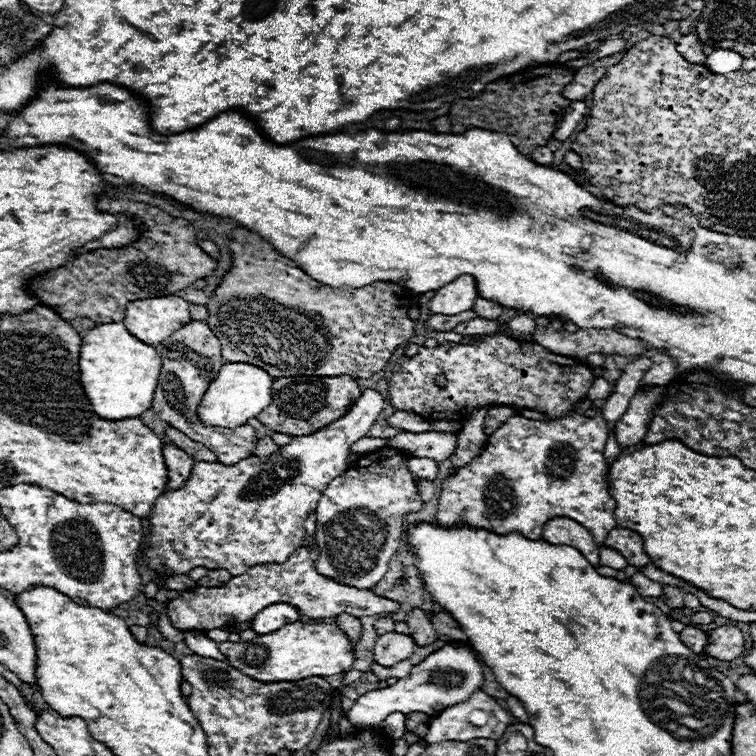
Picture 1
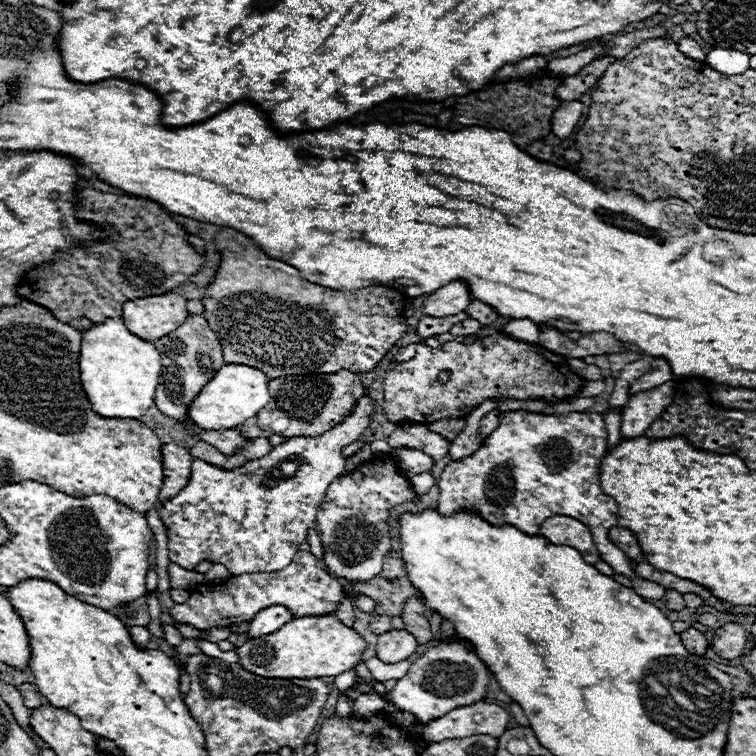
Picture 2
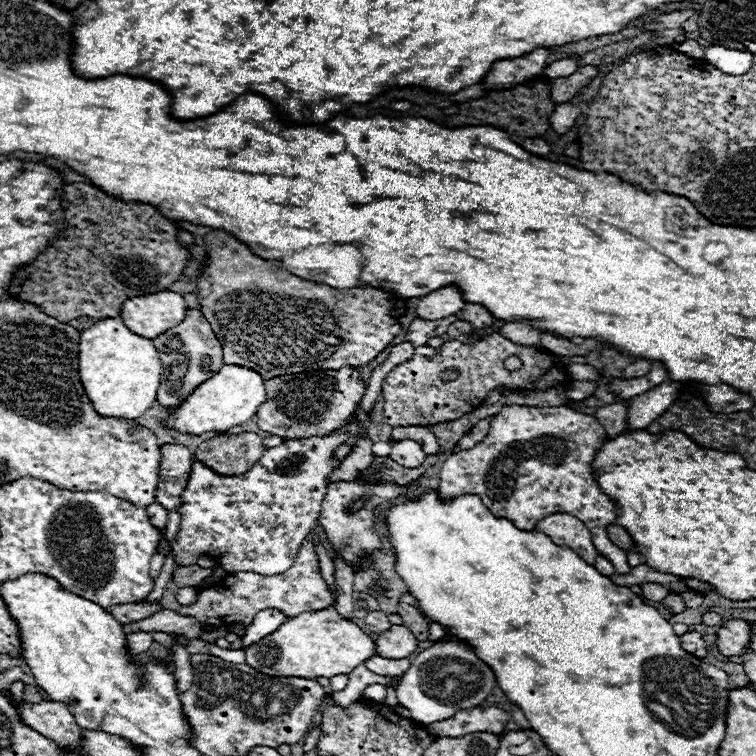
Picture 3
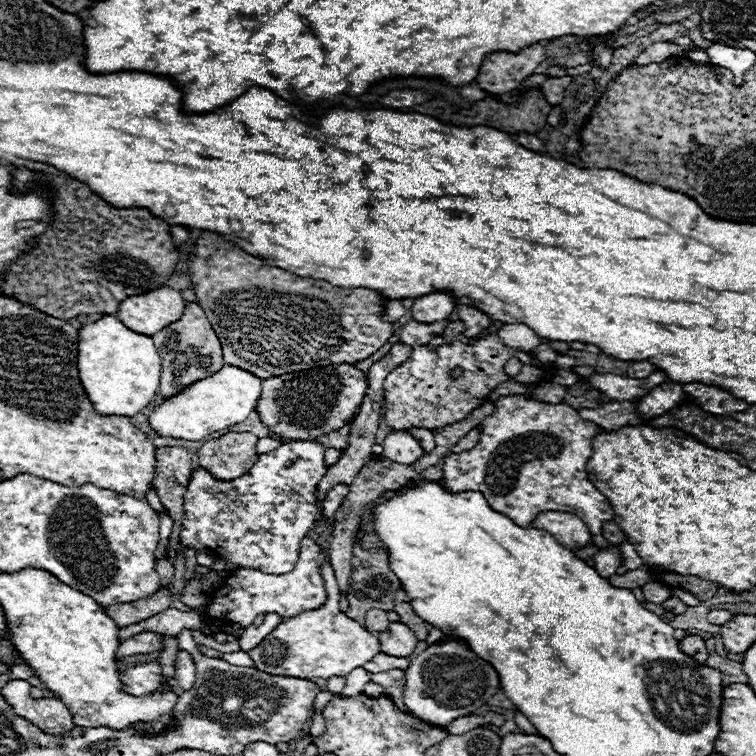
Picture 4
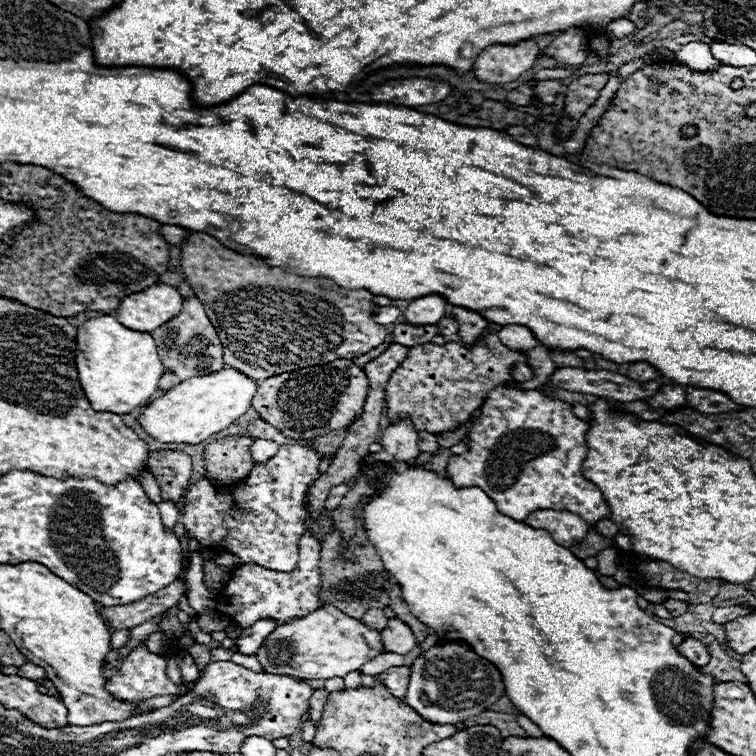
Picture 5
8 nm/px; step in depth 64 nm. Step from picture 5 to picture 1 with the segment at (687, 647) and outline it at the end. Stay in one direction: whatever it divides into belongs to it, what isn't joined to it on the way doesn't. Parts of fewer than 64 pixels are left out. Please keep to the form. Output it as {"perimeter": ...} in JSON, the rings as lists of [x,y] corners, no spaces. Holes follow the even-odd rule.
{"perimeter":[[[686,626],[682,632],[680,632],[680,640],[694,652],[702,652],[704,650],[704,644],[706,644],[706,634],[694,626]]]}

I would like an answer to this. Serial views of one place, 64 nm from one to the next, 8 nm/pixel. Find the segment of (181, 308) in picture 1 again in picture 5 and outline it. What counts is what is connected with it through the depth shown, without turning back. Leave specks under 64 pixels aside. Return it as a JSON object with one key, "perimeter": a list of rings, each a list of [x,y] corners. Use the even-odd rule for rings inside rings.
{"perimeter":[[[154,284],[144,292],[136,292],[126,296],[116,308],[116,318],[120,324],[136,330],[152,334],[160,324],[178,316],[182,308],[182,296],[174,286]]]}

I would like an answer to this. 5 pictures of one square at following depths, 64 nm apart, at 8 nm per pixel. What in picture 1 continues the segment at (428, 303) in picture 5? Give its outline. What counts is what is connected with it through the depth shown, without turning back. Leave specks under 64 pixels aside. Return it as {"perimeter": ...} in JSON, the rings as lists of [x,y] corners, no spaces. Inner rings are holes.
{"perimeter":[[[458,276],[454,282],[442,286],[430,302],[430,310],[434,314],[458,314],[470,310],[478,298],[476,278]]]}

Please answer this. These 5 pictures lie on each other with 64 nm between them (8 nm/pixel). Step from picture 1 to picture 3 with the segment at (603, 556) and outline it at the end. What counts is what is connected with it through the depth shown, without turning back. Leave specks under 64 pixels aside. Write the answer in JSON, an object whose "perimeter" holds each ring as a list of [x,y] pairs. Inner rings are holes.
{"perimeter":[[[506,406],[494,416],[490,432],[482,442],[478,442],[470,450],[448,456],[448,460],[442,464],[438,494],[444,502],[450,502],[466,494],[476,494],[496,518],[506,518],[516,528],[528,532],[536,530],[538,520],[542,520],[548,514],[558,514],[558,512],[572,514],[584,522],[590,530],[596,550],[612,562],[616,574],[628,574],[632,568],[628,566],[626,552],[616,548],[606,534],[608,526],[616,524],[616,506],[600,490],[592,472],[594,456],[602,448],[604,438],[608,438],[606,430],[592,414],[582,414],[564,406],[556,406],[556,408]],[[656,583],[643,584],[641,589],[644,598],[655,602],[661,602],[670,592],[668,588]]]}

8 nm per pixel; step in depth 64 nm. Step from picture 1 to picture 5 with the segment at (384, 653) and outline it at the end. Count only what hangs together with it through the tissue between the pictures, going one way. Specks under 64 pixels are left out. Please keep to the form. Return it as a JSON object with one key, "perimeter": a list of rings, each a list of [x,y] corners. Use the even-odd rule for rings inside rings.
{"perimeter":[[[390,618],[388,628],[384,628],[380,634],[382,634],[382,644],[384,644],[386,652],[404,656],[416,646],[414,632],[408,628],[408,624],[404,624],[398,618]]]}

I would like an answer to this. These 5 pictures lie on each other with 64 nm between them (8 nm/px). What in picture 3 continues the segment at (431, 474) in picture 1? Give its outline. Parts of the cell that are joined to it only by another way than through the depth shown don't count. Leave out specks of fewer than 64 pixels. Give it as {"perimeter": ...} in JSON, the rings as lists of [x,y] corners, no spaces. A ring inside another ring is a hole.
{"perimeter":[[[400,440],[400,442],[392,442],[392,454],[390,454],[390,458],[394,462],[398,462],[400,466],[418,468],[418,466],[424,464],[426,452],[420,448],[420,444],[416,444],[412,440]]]}

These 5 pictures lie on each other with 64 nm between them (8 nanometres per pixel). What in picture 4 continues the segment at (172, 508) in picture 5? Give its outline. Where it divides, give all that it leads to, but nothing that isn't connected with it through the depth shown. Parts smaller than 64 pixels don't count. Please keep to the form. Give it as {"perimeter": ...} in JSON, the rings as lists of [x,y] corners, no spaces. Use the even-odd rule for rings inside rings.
{"perimeter":[[[164,512],[164,516],[160,518],[160,548],[156,550],[156,560],[160,558],[160,556],[164,556],[164,552],[166,552],[166,546],[168,546],[168,536],[170,536],[170,532],[172,532],[172,518]]]}

